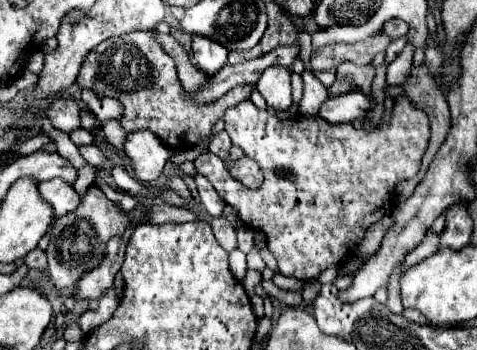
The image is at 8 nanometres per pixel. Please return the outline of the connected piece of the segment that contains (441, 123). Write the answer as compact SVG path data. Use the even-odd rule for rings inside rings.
M427 66L413 68L409 80L403 84L407 90L407 98L421 110L427 112L429 122L431 122L431 140L422 158L420 170L415 178L401 181L395 188L399 201L409 198L417 185L426 176L427 170L435 152L447 138L447 132L451 128L451 118L449 118L449 106L445 100L445 94L435 88L435 80L427 74Z

